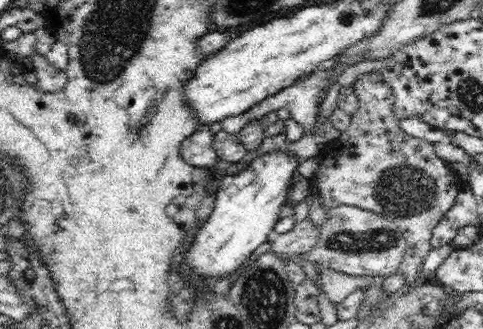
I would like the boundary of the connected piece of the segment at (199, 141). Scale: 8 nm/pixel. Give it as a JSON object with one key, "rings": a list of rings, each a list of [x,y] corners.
{"rings":[[[207,127],[193,132],[182,141],[181,157],[192,166],[213,170],[220,161],[212,147],[213,136]]]}

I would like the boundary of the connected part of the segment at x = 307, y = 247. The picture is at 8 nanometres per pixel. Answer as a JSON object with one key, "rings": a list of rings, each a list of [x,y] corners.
{"rings":[[[306,218],[303,222],[296,223],[295,228],[282,234],[274,234],[270,242],[272,251],[280,259],[290,259],[293,255],[310,253],[316,246],[320,236],[320,229]]]}

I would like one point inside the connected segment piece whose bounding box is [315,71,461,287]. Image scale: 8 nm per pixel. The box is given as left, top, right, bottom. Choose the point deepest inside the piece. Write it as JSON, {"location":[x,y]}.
{"location":[379,167]}

